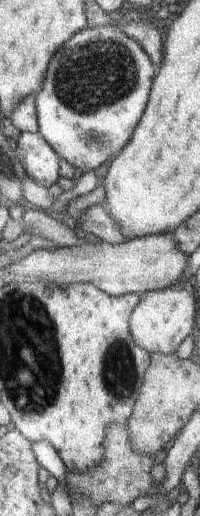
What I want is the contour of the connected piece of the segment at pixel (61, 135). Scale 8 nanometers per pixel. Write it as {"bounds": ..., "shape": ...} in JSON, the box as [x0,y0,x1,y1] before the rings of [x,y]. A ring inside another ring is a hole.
{"bounds":[35,25,154,170],"shape":[[[114,25],[88,27],[58,49],[43,89],[35,94],[39,132],[75,170],[98,170],[128,145],[152,88],[154,68],[146,53]]]}

